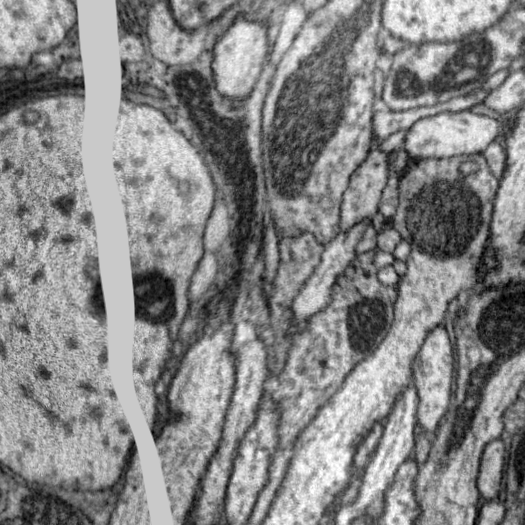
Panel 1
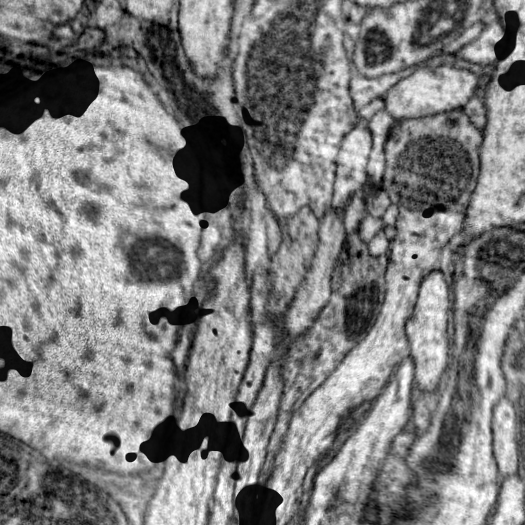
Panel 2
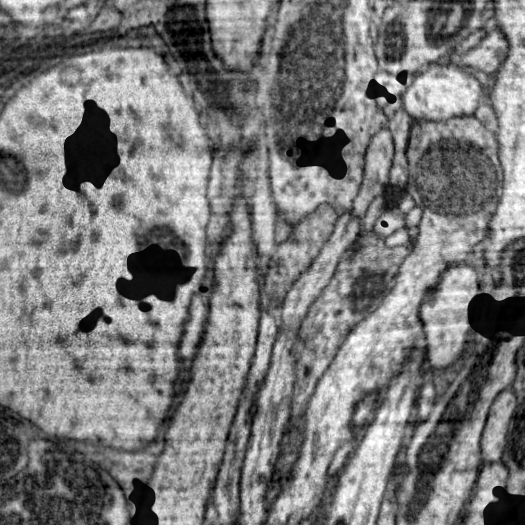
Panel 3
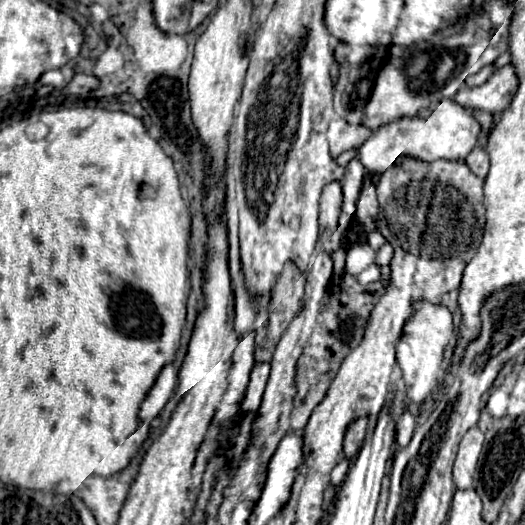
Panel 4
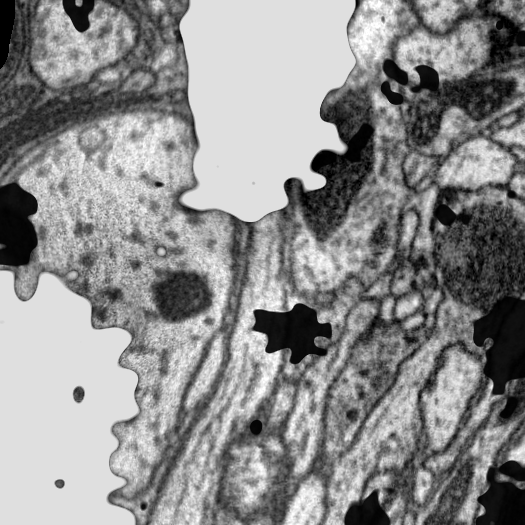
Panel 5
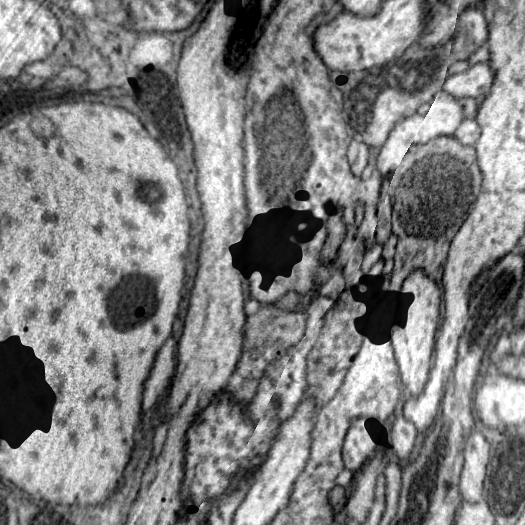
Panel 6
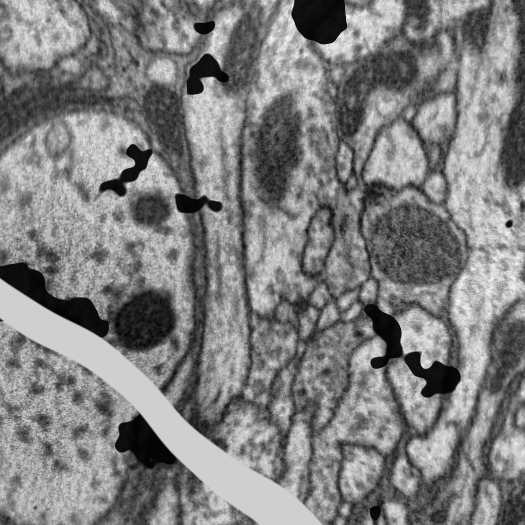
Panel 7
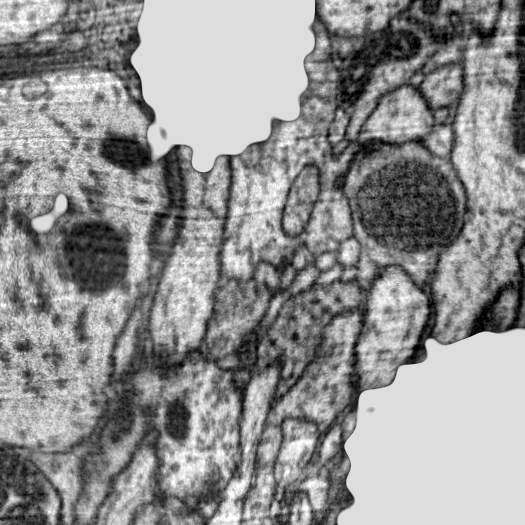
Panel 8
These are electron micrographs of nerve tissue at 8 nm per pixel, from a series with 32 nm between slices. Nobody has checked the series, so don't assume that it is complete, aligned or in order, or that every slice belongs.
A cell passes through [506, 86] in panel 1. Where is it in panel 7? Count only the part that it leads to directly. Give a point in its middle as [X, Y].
[438, 120]

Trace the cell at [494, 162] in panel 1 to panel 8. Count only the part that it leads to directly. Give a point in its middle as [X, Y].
[440, 141]

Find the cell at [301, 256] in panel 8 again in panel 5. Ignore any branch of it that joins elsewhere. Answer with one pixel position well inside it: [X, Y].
[380, 289]

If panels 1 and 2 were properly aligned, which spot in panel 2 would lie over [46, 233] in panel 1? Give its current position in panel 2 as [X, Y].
[67, 204]

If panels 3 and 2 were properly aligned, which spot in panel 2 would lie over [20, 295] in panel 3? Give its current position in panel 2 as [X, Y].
[25, 330]

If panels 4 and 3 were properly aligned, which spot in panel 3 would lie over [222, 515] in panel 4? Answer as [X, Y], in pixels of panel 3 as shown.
[241, 489]

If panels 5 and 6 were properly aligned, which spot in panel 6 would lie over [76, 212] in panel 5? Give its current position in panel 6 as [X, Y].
[44, 200]

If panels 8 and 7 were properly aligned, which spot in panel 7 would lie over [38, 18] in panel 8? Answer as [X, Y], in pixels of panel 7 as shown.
[59, 41]

